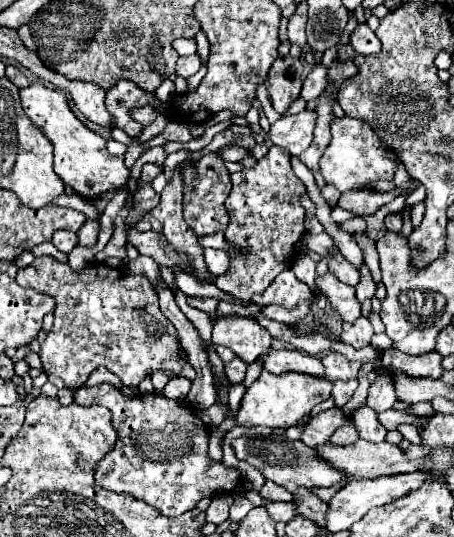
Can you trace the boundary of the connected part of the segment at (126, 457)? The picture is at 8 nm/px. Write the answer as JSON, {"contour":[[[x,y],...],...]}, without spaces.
{"contour":[[[101,383],[101,385],[93,385],[93,387],[87,387],[87,385],[79,387],[75,401],[77,401],[77,405],[83,405],[83,407],[103,405],[113,415],[113,427],[117,429],[117,445],[95,469],[97,483],[113,493],[129,493],[129,495],[143,499],[149,505],[157,507],[167,517],[179,517],[179,515],[191,511],[197,505],[197,501],[201,501],[203,497],[233,493],[243,483],[239,469],[227,467],[223,461],[209,459],[207,425],[201,421],[197,411],[193,411],[189,405],[179,405],[179,401],[167,399],[161,393],[127,397],[109,383]]]}

